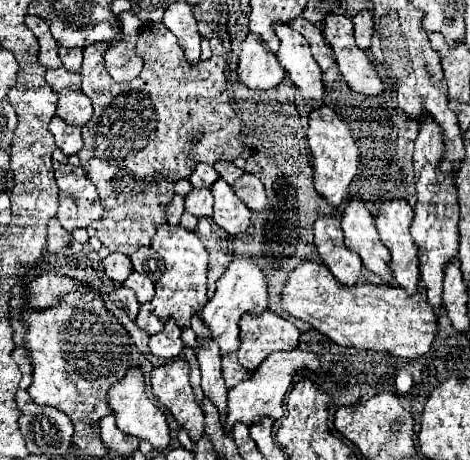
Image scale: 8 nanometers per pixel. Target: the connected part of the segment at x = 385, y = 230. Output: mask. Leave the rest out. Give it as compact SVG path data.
M392 200L386 202L378 216L376 216L376 228L380 232L380 240L386 244L386 248L390 250L390 270L394 274L394 280L400 288L406 290L408 296L416 294L416 284L420 278L420 258L418 258L418 246L414 244L412 236L410 236L410 224L414 220L414 210L406 200Z

